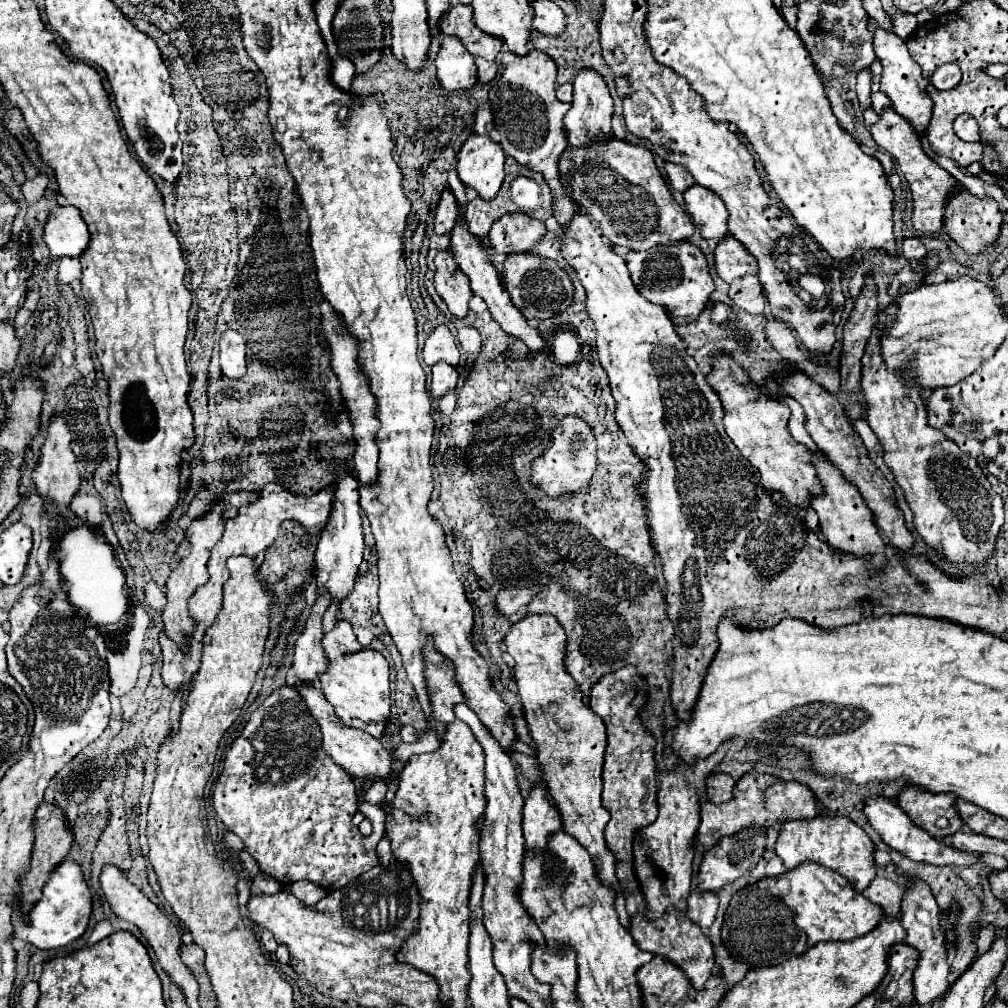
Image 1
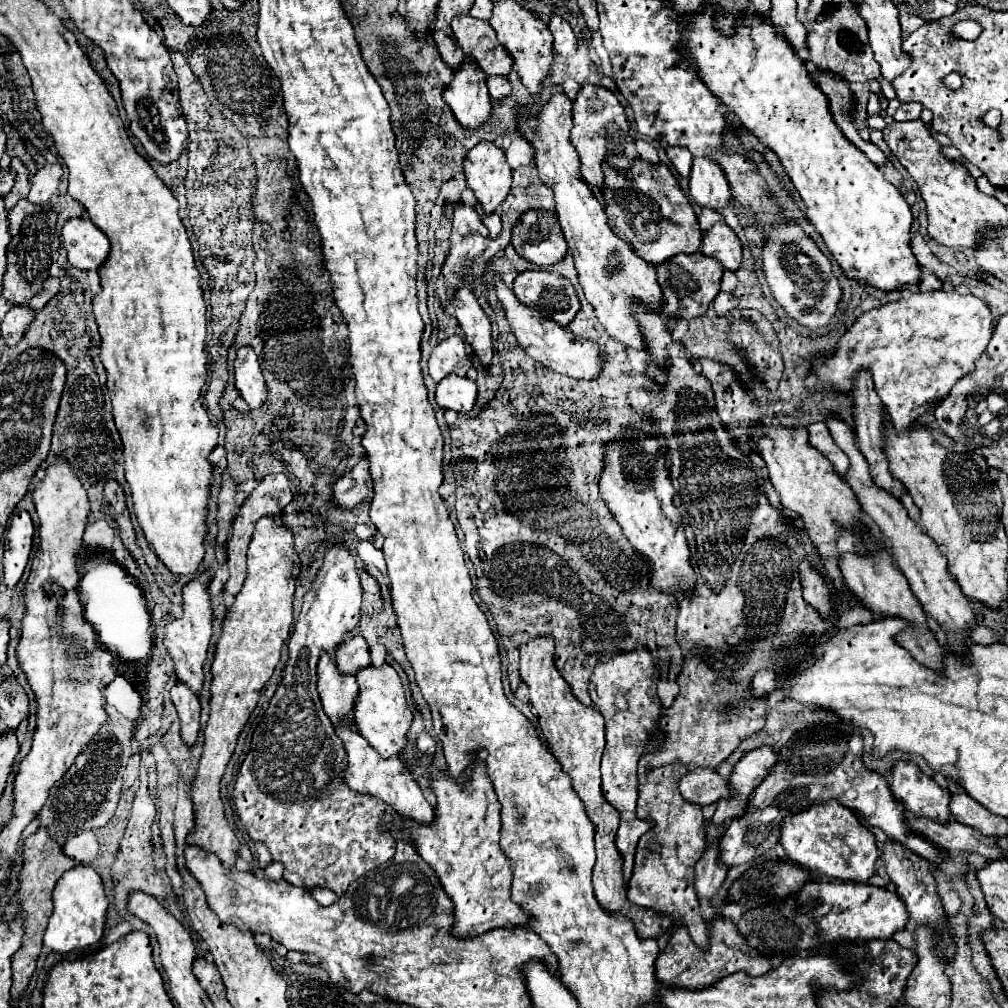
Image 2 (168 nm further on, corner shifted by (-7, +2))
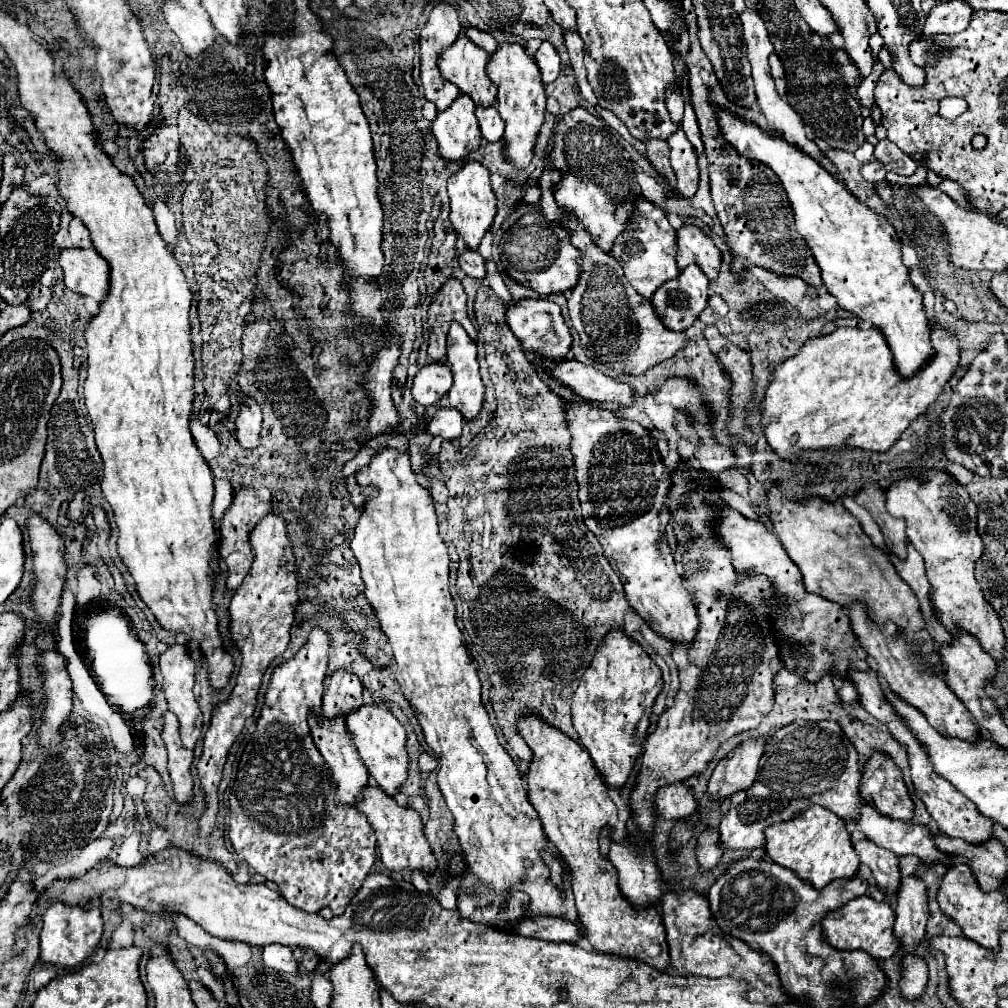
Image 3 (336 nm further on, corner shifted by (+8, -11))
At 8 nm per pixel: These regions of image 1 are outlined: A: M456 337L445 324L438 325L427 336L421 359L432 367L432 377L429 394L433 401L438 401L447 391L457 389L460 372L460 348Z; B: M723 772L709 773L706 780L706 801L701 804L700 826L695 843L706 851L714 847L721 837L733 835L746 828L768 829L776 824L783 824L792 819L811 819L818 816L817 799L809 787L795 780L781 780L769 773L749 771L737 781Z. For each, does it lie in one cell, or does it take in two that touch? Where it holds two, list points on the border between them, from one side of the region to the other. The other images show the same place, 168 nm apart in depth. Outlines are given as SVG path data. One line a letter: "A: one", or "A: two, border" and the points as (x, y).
A: two, border (431, 366), (443, 360), (457, 369)
B: two, border (733, 791), (731, 793), (732, 797), (725, 802), (716, 804), (705, 801)

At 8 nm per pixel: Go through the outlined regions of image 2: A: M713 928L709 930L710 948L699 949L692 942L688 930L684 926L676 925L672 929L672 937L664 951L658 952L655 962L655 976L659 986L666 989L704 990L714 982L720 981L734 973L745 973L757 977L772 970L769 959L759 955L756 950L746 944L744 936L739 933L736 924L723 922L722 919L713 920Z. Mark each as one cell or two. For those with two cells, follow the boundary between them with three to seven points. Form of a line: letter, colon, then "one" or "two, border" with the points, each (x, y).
A: one

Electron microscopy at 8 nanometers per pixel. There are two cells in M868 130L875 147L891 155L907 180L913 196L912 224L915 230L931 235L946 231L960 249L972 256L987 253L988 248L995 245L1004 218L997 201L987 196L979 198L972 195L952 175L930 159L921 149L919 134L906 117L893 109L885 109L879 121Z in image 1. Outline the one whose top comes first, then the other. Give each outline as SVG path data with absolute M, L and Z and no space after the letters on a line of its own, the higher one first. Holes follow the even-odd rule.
M885 109L879 121L868 129L877 149L893 158L900 173L907 180L913 198L912 224L914 229L931 235L945 231L945 209L952 196L959 191L959 183L938 163L930 159L921 149L919 134L909 120L893 109Z
M959 185L959 191L952 196L945 209L944 227L949 234L949 238L954 243L957 243L960 249L965 250L967 254L975 256L979 253L987 253L988 248L995 245L1001 233L1003 218L1003 212L1000 210L997 201L987 196L984 198L976 197Z

